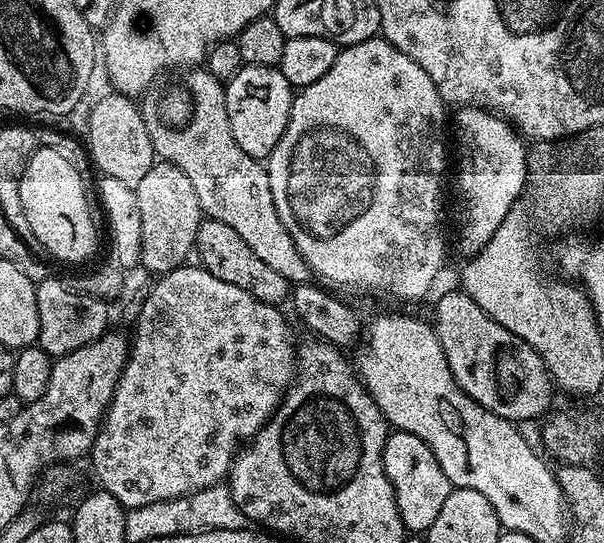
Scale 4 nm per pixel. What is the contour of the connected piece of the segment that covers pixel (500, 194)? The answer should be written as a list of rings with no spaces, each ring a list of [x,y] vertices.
[[[461,106],[457,112],[457,152],[455,148],[455,168],[457,164],[457,196],[461,199],[461,229],[457,232],[457,248],[462,257],[477,256],[495,238],[495,230],[503,226],[503,218],[511,209],[518,207],[521,191],[526,191],[530,179],[530,153],[525,153],[526,141],[522,139],[510,121],[486,112],[484,108]]]

